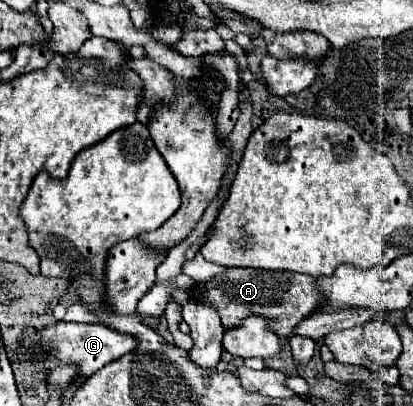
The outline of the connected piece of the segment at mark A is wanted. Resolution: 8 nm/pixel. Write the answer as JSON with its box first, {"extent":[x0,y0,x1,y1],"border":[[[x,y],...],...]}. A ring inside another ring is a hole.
{"extent":[196,268,326,338],"border":[[[228,268],[218,280],[196,286],[202,298],[216,306],[224,328],[234,328],[242,318],[260,314],[272,318],[270,328],[282,338],[290,338],[294,328],[312,312],[326,304],[326,298],[318,290],[314,278],[296,272],[274,272],[274,270],[252,270],[252,268]]]}

